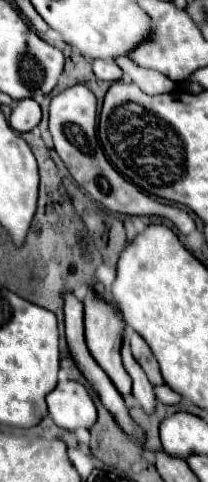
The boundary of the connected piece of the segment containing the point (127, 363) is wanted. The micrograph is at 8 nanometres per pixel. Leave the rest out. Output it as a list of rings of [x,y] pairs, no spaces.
[[[130,327],[124,329],[124,345],[122,345],[122,363],[126,373],[132,377],[132,395],[138,401],[138,405],[146,411],[152,413],[156,407],[156,395],[154,395],[154,387],[150,385],[146,373],[140,369],[140,365],[134,361],[130,347],[128,347],[128,335],[132,333]]]

